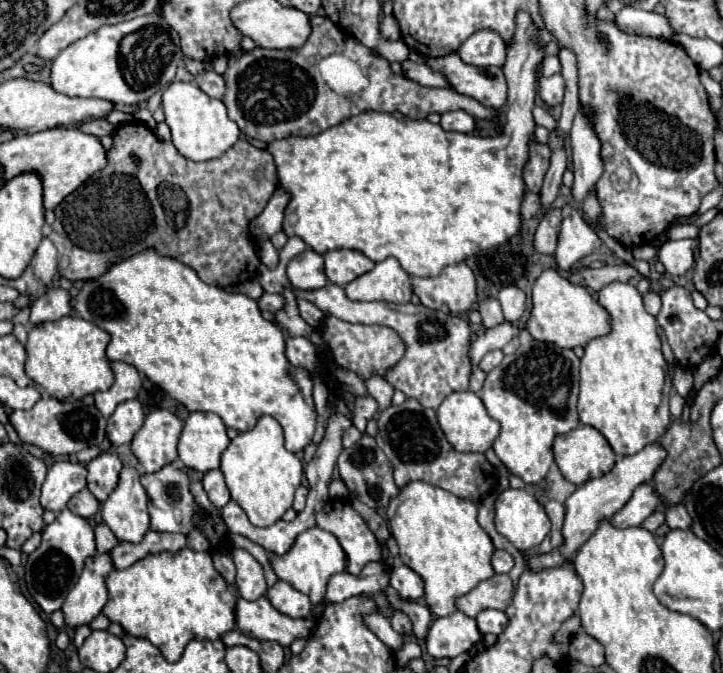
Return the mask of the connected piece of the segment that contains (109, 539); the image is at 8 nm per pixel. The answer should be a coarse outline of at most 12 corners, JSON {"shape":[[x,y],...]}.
{"shape":[[97,524],[97,552],[105,554],[119,544],[107,524]]}

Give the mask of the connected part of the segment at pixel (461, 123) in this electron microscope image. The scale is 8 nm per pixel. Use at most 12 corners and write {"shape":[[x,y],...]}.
{"shape":[[465,110],[445,112],[443,130],[469,134],[475,120]]}

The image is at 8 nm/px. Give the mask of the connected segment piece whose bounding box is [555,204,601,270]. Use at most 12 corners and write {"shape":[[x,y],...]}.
{"shape":[[563,206],[555,260],[571,270],[601,246],[573,206]]}

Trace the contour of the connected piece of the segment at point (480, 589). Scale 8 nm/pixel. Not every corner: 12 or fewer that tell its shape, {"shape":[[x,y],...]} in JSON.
{"shape":[[509,574],[479,582],[457,600],[475,618],[485,608],[505,610],[515,594]]}

